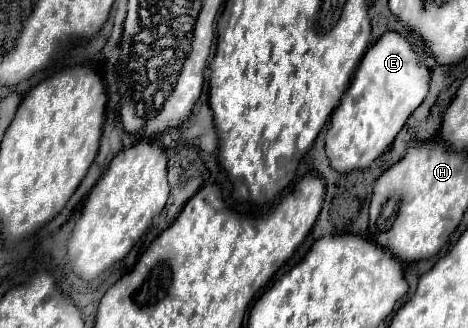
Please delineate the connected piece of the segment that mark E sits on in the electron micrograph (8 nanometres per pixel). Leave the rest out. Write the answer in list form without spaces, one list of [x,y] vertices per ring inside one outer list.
[[[386,32],[364,54],[354,80],[334,110],[326,134],[326,154],[338,172],[368,168],[396,138],[428,94],[430,70],[418,64],[414,48],[398,32]]]

